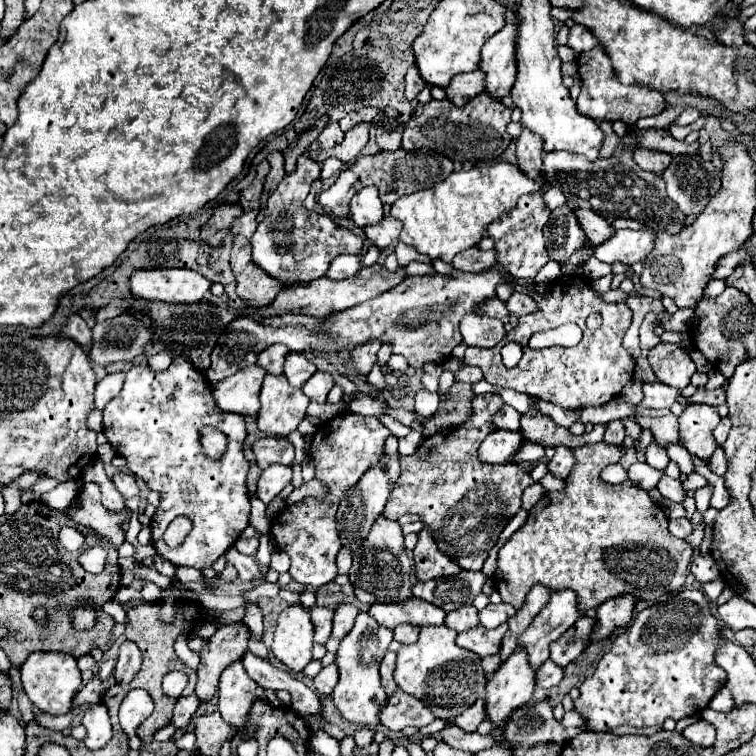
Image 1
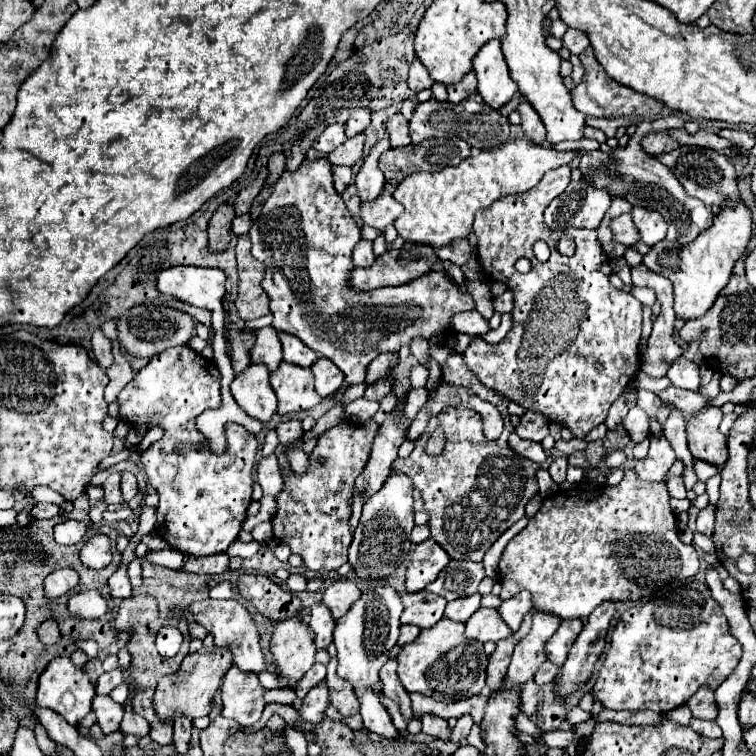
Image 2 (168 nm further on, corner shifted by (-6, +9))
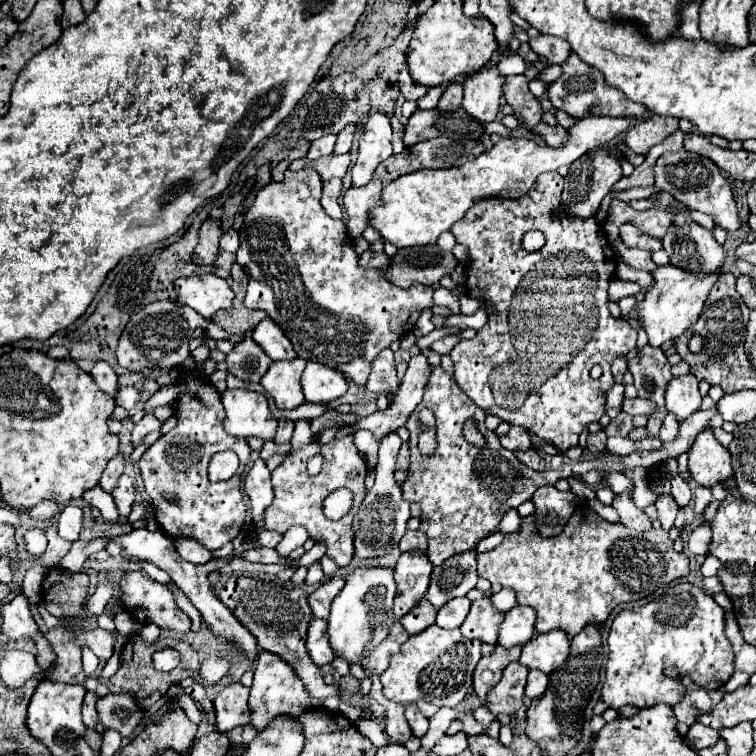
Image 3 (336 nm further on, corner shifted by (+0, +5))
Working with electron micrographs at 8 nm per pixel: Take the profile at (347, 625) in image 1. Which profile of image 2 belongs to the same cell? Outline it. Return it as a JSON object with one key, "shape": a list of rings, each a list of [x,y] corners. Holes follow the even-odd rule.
{"shape":[[[337,581],[325,589],[323,603],[331,609],[333,619],[339,621],[339,617],[343,617],[343,613],[347,613],[347,609],[351,609],[351,605],[359,597],[361,597],[361,591],[353,581]]]}

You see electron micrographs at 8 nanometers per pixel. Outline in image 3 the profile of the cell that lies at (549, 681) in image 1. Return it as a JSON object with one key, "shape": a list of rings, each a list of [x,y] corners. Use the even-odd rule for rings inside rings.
{"shape":[[[529,671],[529,677],[527,677],[527,685],[525,685],[525,697],[533,699],[533,697],[539,697],[541,693],[545,693],[547,689],[547,675],[541,673],[541,671]]]}

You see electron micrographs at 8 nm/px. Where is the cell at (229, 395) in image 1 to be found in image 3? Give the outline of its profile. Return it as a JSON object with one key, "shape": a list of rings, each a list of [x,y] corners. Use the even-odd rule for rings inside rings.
{"shape":[[[227,389],[221,395],[225,407],[225,431],[233,437],[259,437],[273,441],[277,419],[269,411],[267,399],[261,393],[247,389]]]}

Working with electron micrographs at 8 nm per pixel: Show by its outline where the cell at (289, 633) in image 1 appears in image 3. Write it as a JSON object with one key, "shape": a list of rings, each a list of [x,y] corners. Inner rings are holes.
{"shape":[[[261,651],[259,661],[255,665],[255,679],[251,685],[251,697],[249,697],[249,709],[251,709],[251,721],[259,733],[267,729],[267,725],[277,717],[297,717],[301,711],[309,707],[309,693],[305,691],[301,679],[295,675],[295,671],[277,655]]]}

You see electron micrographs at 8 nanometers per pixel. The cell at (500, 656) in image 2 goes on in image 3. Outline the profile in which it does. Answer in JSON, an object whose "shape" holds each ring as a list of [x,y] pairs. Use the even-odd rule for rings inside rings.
{"shape":[[[495,647],[495,651],[487,657],[483,657],[473,673],[473,687],[475,693],[479,695],[479,699],[485,703],[487,693],[493,689],[493,685],[497,685],[497,681],[501,679],[503,669],[517,661],[521,655],[521,647],[511,647],[511,649],[503,649],[503,647]]]}

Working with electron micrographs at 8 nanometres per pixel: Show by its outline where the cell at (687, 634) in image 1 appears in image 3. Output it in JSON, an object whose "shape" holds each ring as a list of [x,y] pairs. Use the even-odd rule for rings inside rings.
{"shape":[[[687,581],[669,585],[669,589],[663,595],[659,595],[657,599],[653,599],[643,607],[619,611],[611,623],[607,643],[609,643],[607,679],[601,691],[601,701],[605,701],[611,709],[621,709],[623,705],[635,705],[639,709],[653,707],[657,703],[677,705],[685,695],[685,687],[681,685],[681,681],[671,679],[663,673],[663,669],[669,665],[675,665],[681,671],[681,675],[689,677],[695,685],[703,689],[723,687],[735,669],[733,649],[725,637],[725,611],[701,587],[695,587],[693,583]]]}

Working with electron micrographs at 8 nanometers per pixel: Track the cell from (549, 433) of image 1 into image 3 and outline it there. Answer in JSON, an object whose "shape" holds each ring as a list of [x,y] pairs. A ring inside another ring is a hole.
{"shape":[[[511,427],[509,433],[503,435],[499,441],[509,451],[525,451],[525,449],[531,449],[531,437],[521,427]]]}

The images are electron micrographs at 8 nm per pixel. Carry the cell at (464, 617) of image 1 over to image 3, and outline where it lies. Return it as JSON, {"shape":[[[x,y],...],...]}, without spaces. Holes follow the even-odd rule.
{"shape":[[[457,597],[453,601],[449,601],[449,605],[443,605],[439,611],[437,611],[437,625],[443,627],[443,629],[457,629],[467,613],[469,613],[469,599],[467,597]]]}

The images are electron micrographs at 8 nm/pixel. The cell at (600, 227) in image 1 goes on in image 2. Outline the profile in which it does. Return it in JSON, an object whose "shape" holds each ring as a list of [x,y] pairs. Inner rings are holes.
{"shape":[[[619,215],[619,217],[611,219],[609,227],[611,227],[615,243],[633,245],[633,243],[639,241],[639,235],[637,235],[637,229],[635,229],[635,225],[631,221],[631,215]]]}

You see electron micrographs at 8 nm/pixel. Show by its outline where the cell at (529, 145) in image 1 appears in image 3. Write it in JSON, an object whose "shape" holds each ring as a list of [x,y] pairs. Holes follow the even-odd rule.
{"shape":[[[525,75],[507,77],[505,87],[503,87],[503,97],[513,107],[515,117],[521,123],[525,123],[527,127],[535,127],[541,121],[543,107],[539,103],[539,99],[533,97],[533,93],[529,91]]]}

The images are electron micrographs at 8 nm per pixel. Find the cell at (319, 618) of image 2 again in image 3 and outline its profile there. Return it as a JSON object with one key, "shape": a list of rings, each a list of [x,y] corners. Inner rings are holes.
{"shape":[[[313,619],[307,631],[307,651],[313,659],[313,663],[327,665],[333,659],[337,659],[337,653],[333,653],[331,645],[329,645],[329,635],[327,635],[327,621],[321,619]]]}

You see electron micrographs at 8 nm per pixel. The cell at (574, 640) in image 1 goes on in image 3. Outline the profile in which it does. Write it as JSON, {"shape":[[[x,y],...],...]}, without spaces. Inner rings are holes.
{"shape":[[[555,629],[553,633],[535,635],[521,651],[519,663],[527,669],[537,669],[543,673],[551,673],[557,669],[569,655],[569,639],[565,633]]]}

